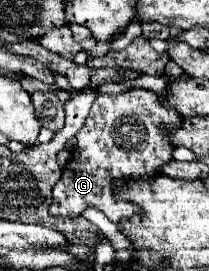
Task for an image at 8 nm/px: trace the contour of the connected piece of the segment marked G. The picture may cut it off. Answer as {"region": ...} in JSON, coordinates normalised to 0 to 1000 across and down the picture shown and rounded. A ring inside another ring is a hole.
{"region":[[[641,321],[574,351],[469,351],[411,432],[411,454],[364,491],[364,579],[306,616],[287,668],[258,683],[239,793],[373,801],[450,764],[536,823],[574,823],[679,771],[603,734],[545,727],[545,690],[622,661],[737,661],[775,646],[775,616],[823,587],[833,528],[813,528],[823,469],[861,469],[871,424],[766,380],[766,358],[708,328]]]}

